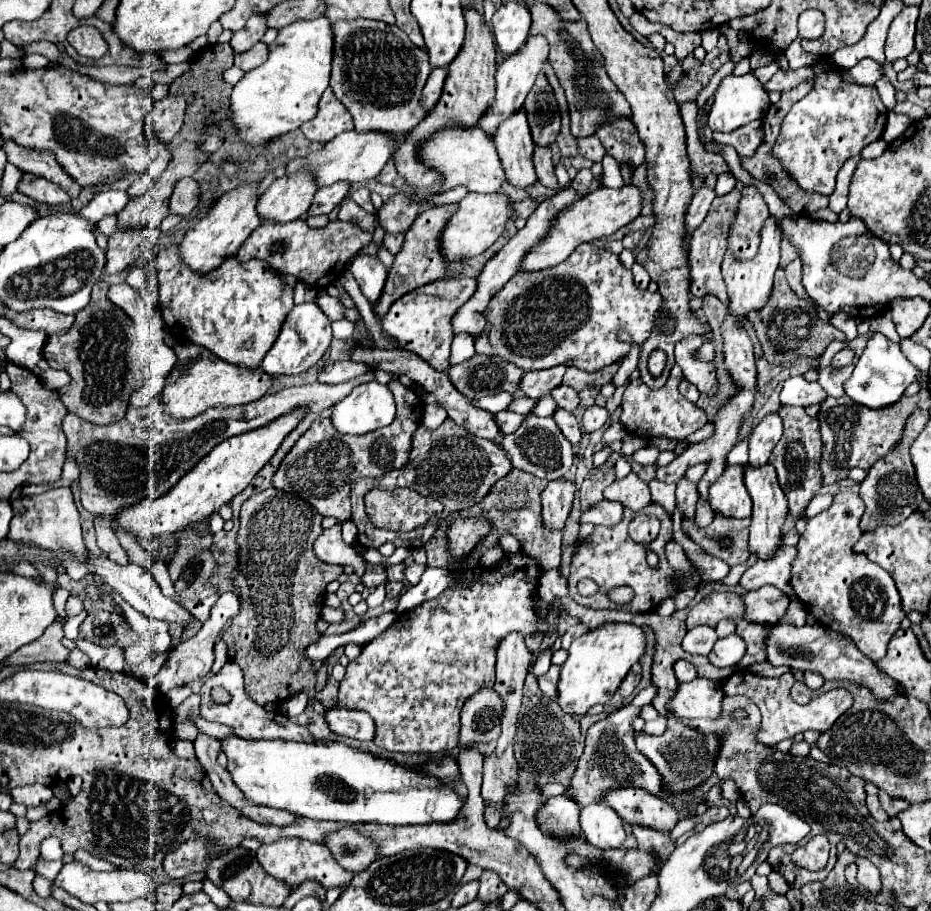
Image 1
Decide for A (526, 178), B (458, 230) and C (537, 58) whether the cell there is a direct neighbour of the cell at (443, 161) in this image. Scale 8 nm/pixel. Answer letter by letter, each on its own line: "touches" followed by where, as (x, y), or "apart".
A: touches (499, 157)
B: touches (483, 192)
C: touches (484, 130)

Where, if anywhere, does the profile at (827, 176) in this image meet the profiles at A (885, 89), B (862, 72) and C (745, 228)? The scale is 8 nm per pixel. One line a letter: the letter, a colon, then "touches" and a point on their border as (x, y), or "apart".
A: touches (881, 98)
B: touches (855, 82)
C: apart

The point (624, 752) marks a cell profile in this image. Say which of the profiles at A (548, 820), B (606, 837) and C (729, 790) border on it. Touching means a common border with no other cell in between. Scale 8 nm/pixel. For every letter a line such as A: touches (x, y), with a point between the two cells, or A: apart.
A: touches (574, 798)
B: touches (593, 804)
C: apart

